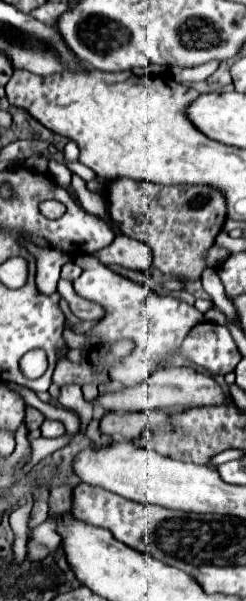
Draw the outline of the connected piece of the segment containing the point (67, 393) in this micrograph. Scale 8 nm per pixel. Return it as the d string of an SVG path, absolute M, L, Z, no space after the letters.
M65 386L65 388L61 388L61 394L59 394L57 400L63 406L67 406L67 408L71 408L71 410L75 410L79 414L79 418L81 418L81 430L85 430L85 426L89 424L89 420L93 416L93 408L91 408L91 404L87 404L83 400L81 388L79 386Z

